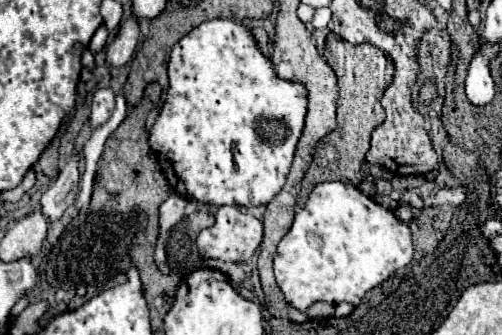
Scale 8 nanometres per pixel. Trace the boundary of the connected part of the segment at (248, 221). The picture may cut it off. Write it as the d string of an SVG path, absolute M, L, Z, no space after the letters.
M220 207L216 213L216 223L208 229L202 229L196 243L198 243L198 251L204 257L214 257L214 259L224 259L224 261L246 261L252 257L252 253L260 247L262 243L262 221L256 219L250 213L242 213L236 207Z

